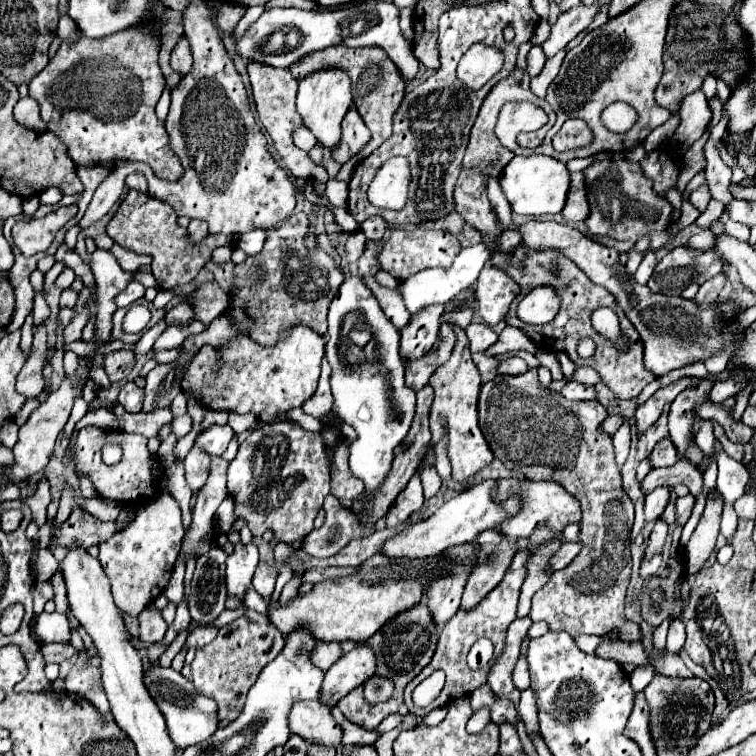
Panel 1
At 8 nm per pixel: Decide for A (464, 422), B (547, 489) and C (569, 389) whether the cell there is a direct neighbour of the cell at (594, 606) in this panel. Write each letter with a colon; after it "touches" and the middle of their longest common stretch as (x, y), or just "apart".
A: touches (479, 426)
B: touches (558, 484)
C: touches (575, 400)

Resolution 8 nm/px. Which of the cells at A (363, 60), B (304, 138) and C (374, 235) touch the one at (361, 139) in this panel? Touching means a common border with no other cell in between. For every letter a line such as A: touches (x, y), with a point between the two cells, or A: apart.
A: touches (369, 131)
B: apart
C: apart

